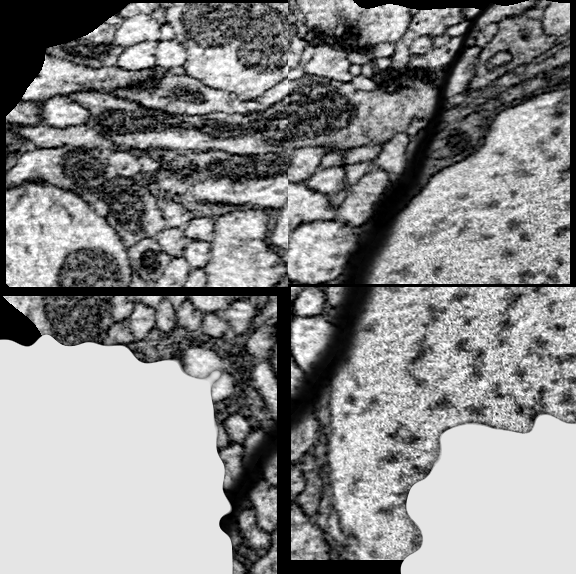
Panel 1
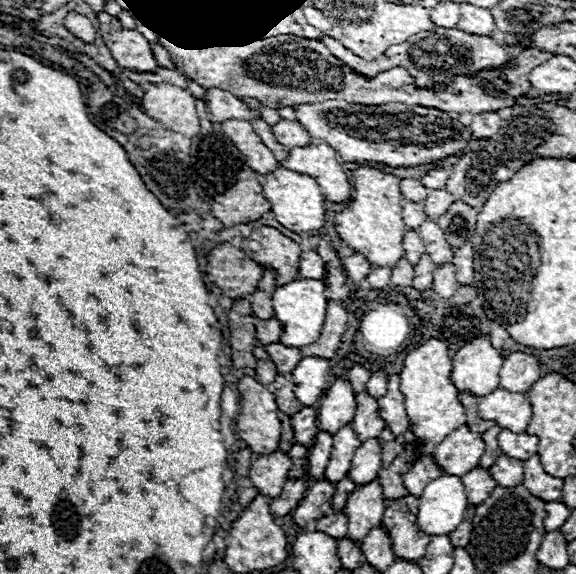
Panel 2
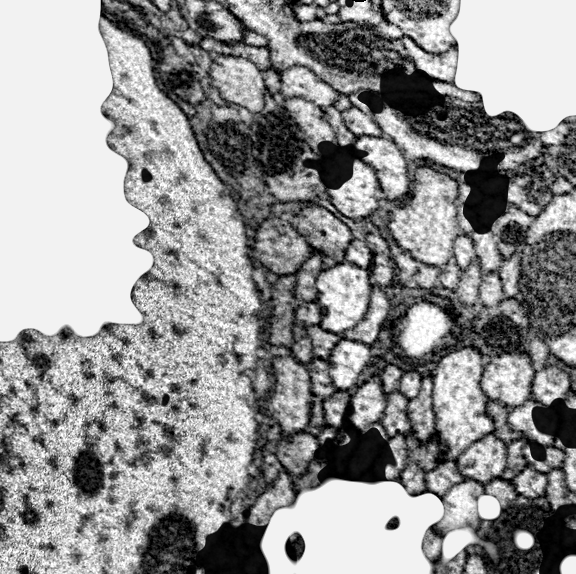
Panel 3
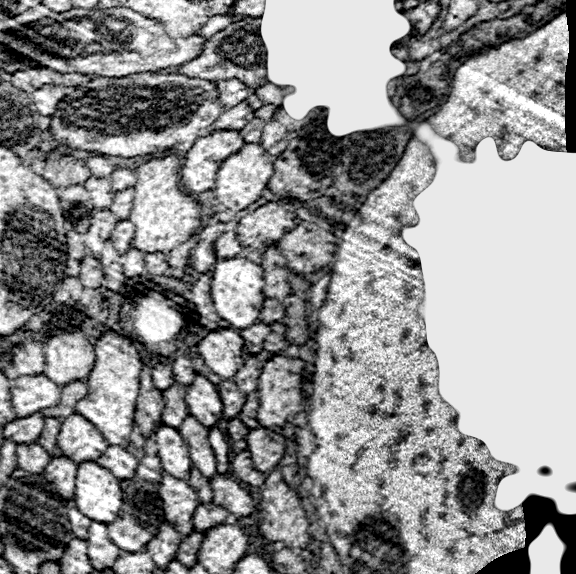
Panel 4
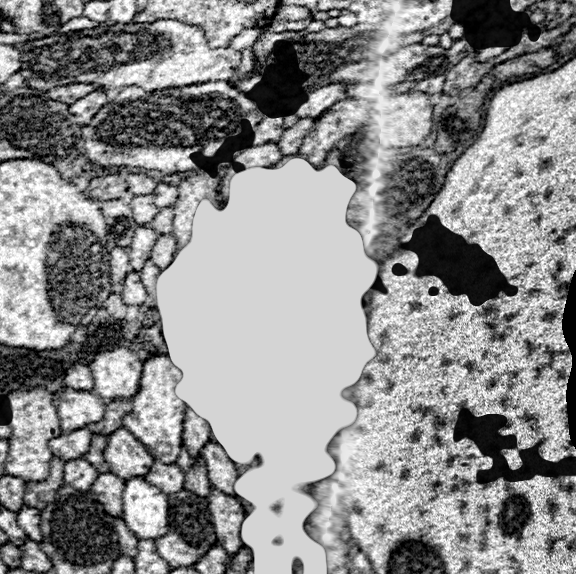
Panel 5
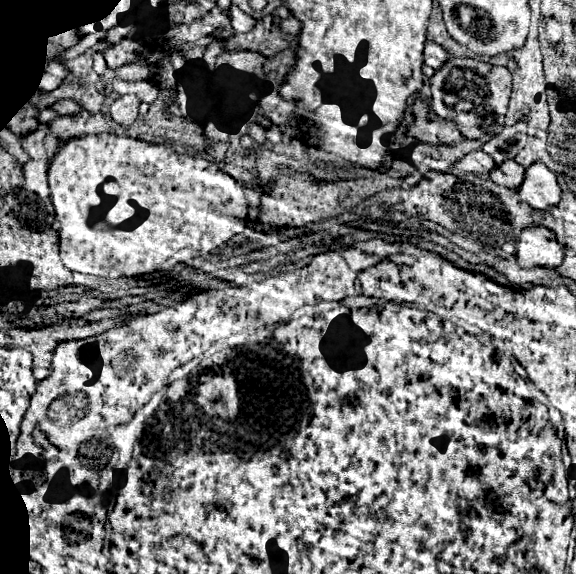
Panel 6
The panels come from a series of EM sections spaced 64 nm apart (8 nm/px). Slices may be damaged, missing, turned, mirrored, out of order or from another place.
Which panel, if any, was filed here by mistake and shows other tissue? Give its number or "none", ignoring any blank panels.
6

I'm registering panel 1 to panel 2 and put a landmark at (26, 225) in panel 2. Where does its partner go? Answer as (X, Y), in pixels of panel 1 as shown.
(540, 258)

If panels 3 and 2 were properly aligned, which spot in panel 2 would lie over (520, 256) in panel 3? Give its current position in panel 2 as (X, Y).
(469, 251)

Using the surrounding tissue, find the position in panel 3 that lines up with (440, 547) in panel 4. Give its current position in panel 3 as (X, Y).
(110, 528)

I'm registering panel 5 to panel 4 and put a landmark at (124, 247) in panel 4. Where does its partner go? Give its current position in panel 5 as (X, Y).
(166, 257)

